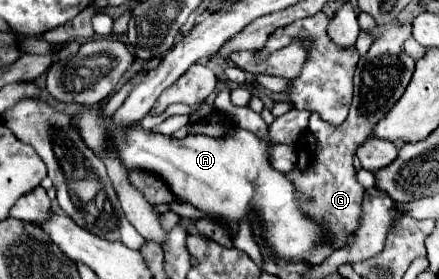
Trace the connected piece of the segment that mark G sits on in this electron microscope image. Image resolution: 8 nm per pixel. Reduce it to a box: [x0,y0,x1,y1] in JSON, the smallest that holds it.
[289,25,415,263]

